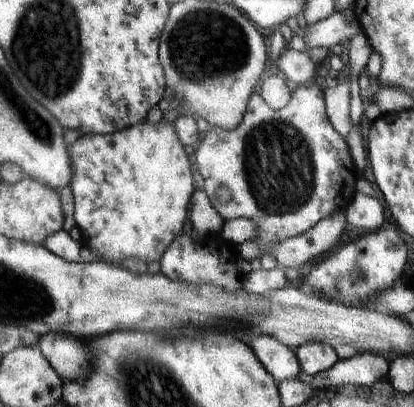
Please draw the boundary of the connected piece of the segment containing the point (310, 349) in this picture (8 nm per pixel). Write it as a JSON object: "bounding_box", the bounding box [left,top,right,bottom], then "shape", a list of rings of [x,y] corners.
{"bounding_box":[294,342,338,377],"shape":[[[308,342],[294,350],[300,369],[314,377],[317,373],[330,369],[338,360],[336,350],[331,345]]]}

